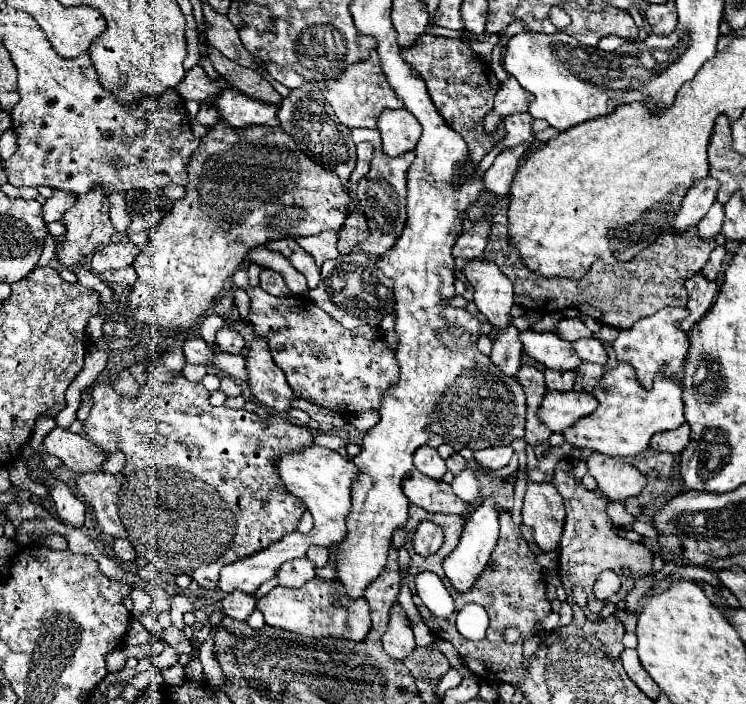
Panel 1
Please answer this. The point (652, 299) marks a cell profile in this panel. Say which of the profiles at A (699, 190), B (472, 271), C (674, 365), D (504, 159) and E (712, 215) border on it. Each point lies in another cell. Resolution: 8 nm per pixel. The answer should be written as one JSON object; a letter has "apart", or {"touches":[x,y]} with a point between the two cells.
{"A":{"touches":[685,232]},"B":{"touches":[502,273]},"C":{"touches":[652,314]},"D":{"touches":[494,195]},"E":{"touches":[700,237]}}

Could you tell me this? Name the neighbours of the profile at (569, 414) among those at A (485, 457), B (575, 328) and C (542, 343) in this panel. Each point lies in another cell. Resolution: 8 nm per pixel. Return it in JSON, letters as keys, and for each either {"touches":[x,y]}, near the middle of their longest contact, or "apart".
{"A":"apart","B":"apart","C":"apart"}

